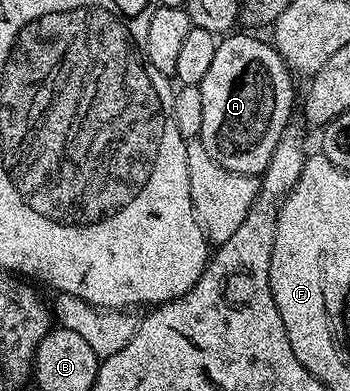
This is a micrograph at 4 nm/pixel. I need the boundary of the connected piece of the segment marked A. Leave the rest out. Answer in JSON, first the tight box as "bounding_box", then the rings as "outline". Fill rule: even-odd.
{"bounding_box":[199,33,293,175],"outline":[[[236,33],[226,36],[218,44],[215,60],[207,70],[207,75],[203,75],[201,80],[203,127],[199,139],[207,155],[211,155],[215,163],[236,173],[260,175],[265,172],[279,139],[291,123],[292,117],[289,116],[293,113],[293,81],[289,78],[289,66],[268,40],[260,41],[259,38],[248,37],[245,33]]]}

